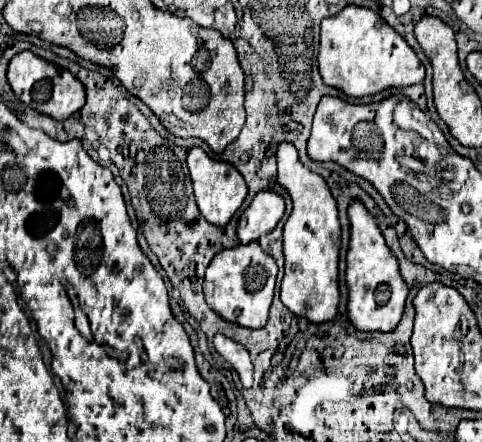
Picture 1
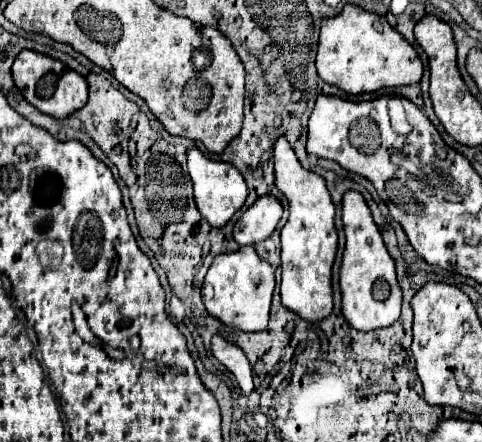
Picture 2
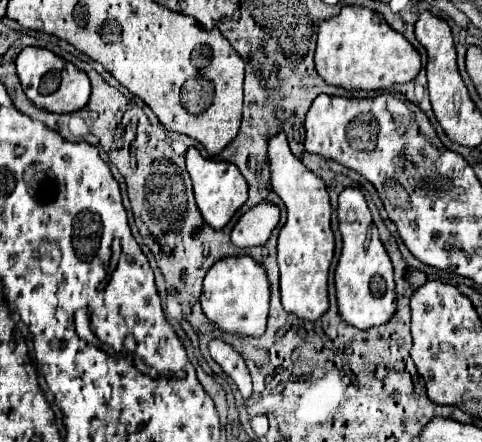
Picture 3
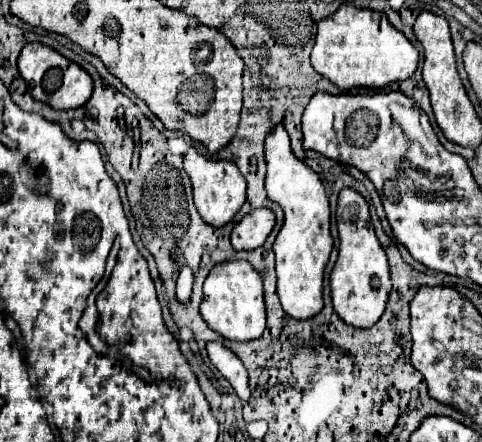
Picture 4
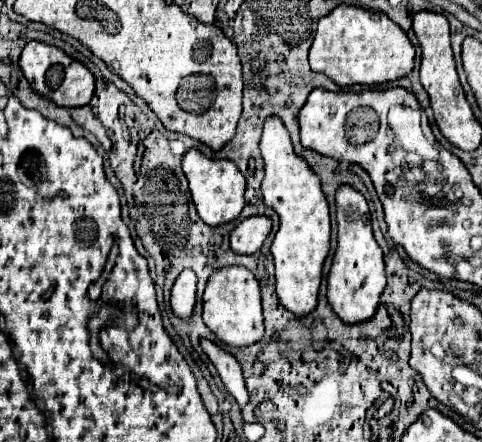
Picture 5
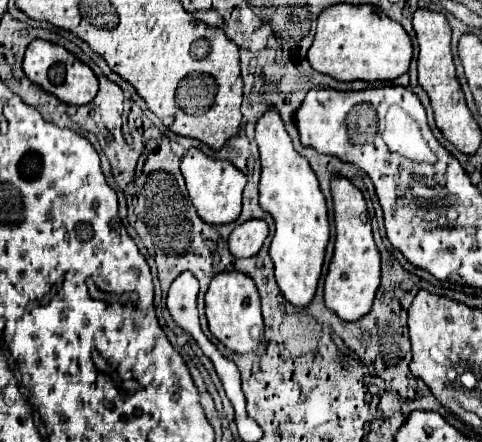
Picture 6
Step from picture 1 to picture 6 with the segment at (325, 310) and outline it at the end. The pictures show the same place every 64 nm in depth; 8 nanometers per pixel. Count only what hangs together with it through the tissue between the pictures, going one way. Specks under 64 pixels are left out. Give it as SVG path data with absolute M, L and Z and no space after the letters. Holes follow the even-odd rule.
M272 106L256 122L256 142L260 148L260 208L268 212L276 224L276 234L270 244L270 258L276 268L276 282L288 302L294 306L306 306L318 286L324 252L330 238L328 208L324 194L320 192L318 178L308 160L300 156L288 132L284 130L278 110Z

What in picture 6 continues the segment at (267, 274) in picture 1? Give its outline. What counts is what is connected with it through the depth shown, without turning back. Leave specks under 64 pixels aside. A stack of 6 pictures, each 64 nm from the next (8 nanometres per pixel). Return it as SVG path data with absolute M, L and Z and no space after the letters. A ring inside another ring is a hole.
M222 272L214 276L206 292L206 318L214 338L218 338L230 352L248 354L258 348L264 338L264 322L260 314L260 296L254 282L240 272Z

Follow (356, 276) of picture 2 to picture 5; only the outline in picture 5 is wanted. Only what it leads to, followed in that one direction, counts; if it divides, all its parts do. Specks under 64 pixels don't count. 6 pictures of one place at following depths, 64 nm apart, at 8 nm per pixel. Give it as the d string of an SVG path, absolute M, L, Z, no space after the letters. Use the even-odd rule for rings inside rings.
M342 184L336 190L336 222L338 222L338 248L328 274L328 304L346 324L358 324L374 316L380 300L380 292L386 284L382 250L372 236L372 224L368 216L368 204L362 194L350 184Z

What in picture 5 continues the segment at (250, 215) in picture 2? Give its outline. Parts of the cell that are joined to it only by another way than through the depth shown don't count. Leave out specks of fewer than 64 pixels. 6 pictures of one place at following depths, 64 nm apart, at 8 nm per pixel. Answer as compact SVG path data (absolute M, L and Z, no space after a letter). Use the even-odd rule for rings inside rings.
M250 216L230 232L230 248L236 254L254 254L260 250L270 230L272 230L270 218Z

